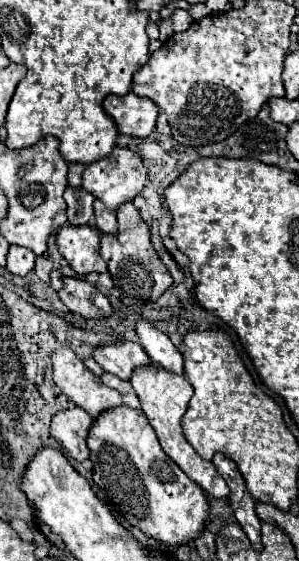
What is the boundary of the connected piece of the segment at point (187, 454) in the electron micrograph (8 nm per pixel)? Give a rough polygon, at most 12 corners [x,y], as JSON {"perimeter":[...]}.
{"perimeter":[[160,365],[130,379],[162,449],[208,495],[230,489],[182,433],[194,395]]}

